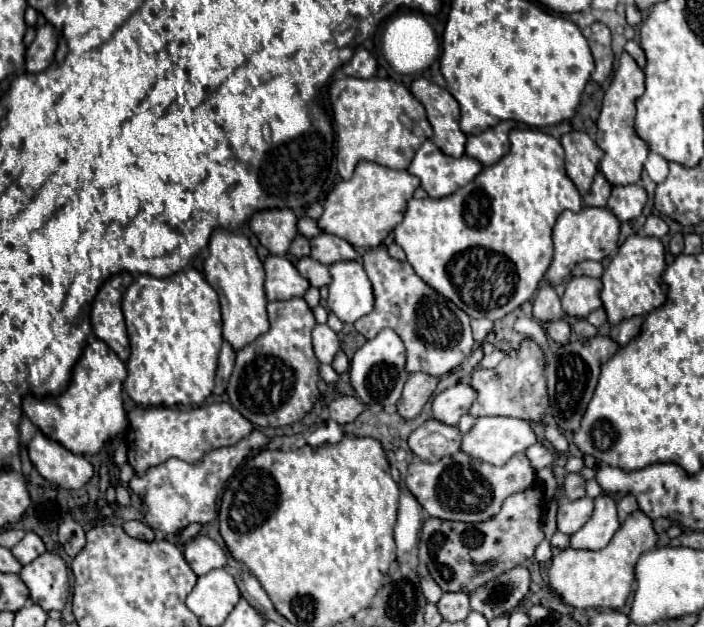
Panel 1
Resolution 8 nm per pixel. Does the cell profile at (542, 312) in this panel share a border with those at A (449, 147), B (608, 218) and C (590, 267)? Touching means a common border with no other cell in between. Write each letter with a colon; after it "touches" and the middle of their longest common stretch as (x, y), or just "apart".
A: apart
B: touches (548, 283)
C: apart

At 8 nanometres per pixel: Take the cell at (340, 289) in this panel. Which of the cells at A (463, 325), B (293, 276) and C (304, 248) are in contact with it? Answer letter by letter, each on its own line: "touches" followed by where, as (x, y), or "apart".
A: touches (372, 290)
B: apart
C: apart

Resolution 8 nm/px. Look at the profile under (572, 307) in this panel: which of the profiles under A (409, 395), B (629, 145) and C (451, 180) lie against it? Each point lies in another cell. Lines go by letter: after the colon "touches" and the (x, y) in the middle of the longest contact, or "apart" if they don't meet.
A: apart
B: apart
C: apart

